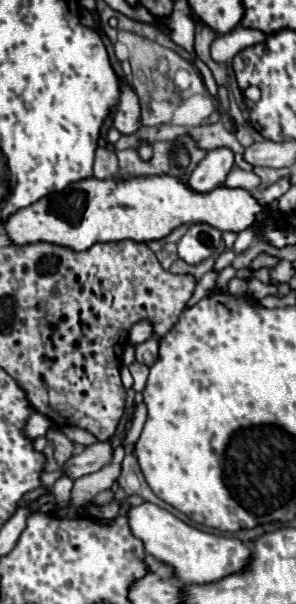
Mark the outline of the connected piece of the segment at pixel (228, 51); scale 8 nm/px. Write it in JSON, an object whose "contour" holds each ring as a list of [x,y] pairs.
{"contour":[[[233,28],[227,34],[219,34],[213,44],[211,44],[211,58],[215,62],[225,62],[229,64],[237,52],[243,48],[249,48],[253,44],[259,44],[265,40],[265,34],[259,30],[249,30],[249,28]]]}

